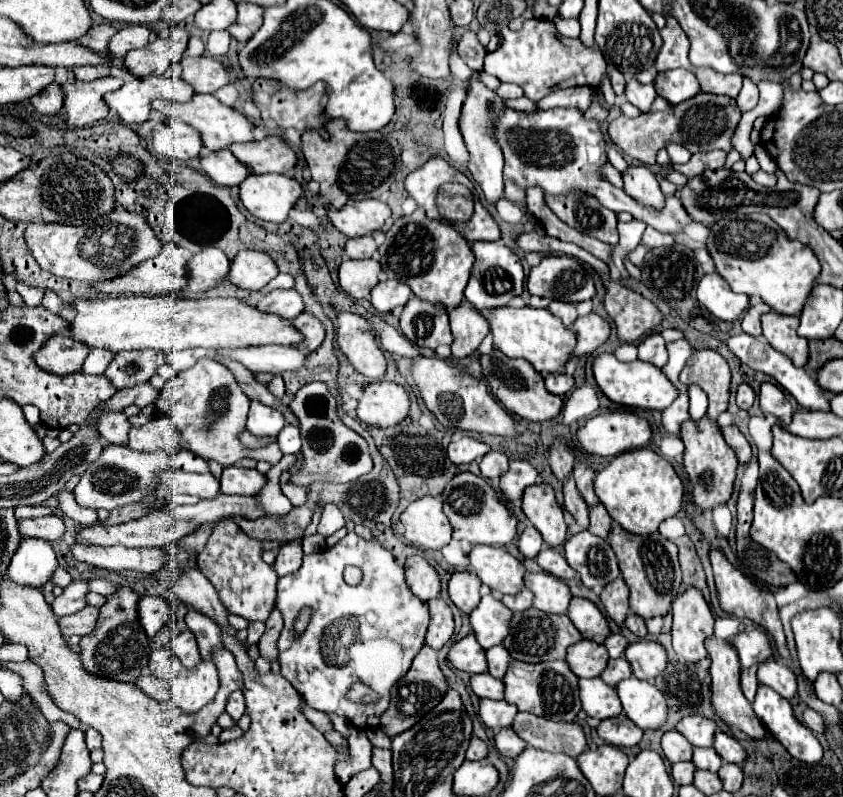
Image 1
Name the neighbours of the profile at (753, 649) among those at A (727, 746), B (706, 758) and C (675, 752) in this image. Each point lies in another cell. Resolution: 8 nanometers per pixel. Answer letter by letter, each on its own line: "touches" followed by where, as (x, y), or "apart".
A: apart
B: apart
C: apart

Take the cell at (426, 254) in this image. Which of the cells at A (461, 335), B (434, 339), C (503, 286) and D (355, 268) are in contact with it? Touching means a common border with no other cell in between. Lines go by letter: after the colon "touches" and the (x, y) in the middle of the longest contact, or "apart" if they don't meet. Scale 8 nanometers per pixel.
A: touches (455, 306)
B: touches (430, 302)
C: touches (470, 270)
D: touches (380, 267)

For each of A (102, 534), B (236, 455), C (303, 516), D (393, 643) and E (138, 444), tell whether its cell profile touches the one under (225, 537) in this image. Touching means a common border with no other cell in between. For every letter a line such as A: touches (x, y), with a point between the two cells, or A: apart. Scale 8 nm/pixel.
A: touches (223, 518)
B: apart
C: touches (251, 536)
D: touches (275, 592)
E: apart

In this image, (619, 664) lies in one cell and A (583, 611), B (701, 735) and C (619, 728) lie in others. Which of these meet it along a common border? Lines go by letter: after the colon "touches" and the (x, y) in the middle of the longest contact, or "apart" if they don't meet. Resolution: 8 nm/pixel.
A: apart
B: apart
C: apart

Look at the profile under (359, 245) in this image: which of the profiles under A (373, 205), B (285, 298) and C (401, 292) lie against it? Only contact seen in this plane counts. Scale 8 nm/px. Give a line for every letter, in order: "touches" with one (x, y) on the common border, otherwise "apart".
A: touches (360, 236)
B: apart
C: apart

